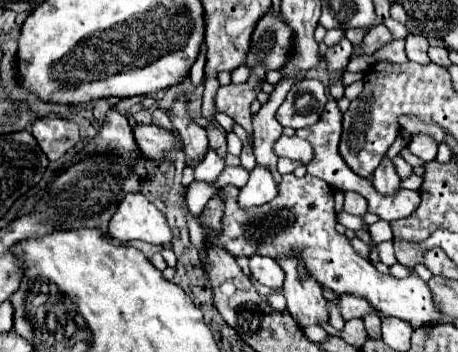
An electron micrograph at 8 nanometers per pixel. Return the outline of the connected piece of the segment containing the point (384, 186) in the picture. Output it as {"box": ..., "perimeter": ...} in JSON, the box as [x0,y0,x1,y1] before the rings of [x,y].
{"box":[373,157,401,195],"perimeter":[[[385,157],[381,161],[381,165],[373,173],[373,187],[375,187],[375,191],[379,191],[381,195],[393,195],[393,193],[399,191],[399,183],[401,183],[401,179],[397,177],[393,163]]]}

